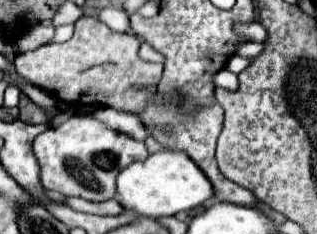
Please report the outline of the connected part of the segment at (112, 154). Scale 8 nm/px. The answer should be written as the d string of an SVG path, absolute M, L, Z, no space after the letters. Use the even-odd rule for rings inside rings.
M86 111L74 113L62 125L50 127L44 133L40 133L34 139L32 151L40 165L42 187L66 195L66 199L62 201L64 205L94 215L120 215L124 211L120 203L112 199L116 195L116 175L132 161L144 161L148 157L146 145L142 141L136 141L124 133L106 127L102 121L94 119Z

